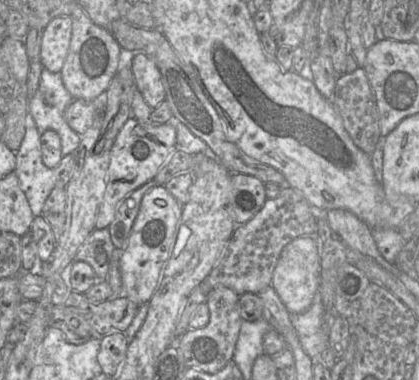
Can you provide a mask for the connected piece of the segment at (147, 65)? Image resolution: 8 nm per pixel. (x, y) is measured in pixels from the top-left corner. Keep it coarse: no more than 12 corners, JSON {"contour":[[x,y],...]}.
{"contour":[[145,54],[129,57],[136,89],[151,108],[166,96],[158,67]]}

